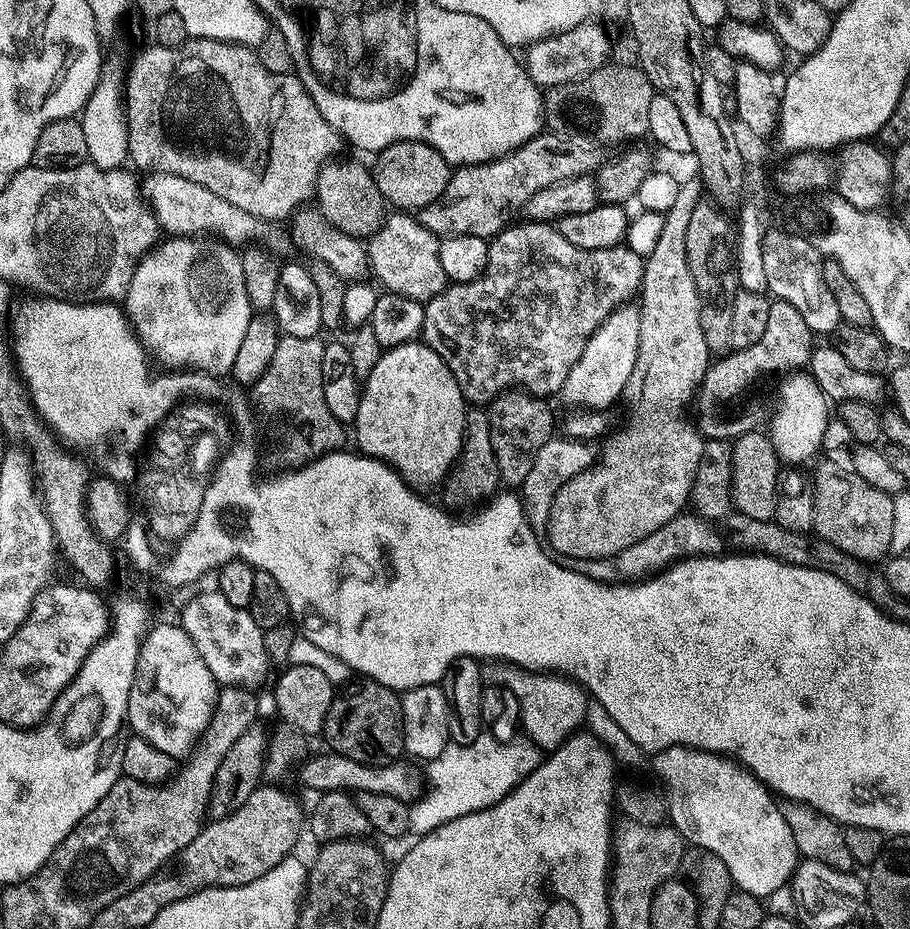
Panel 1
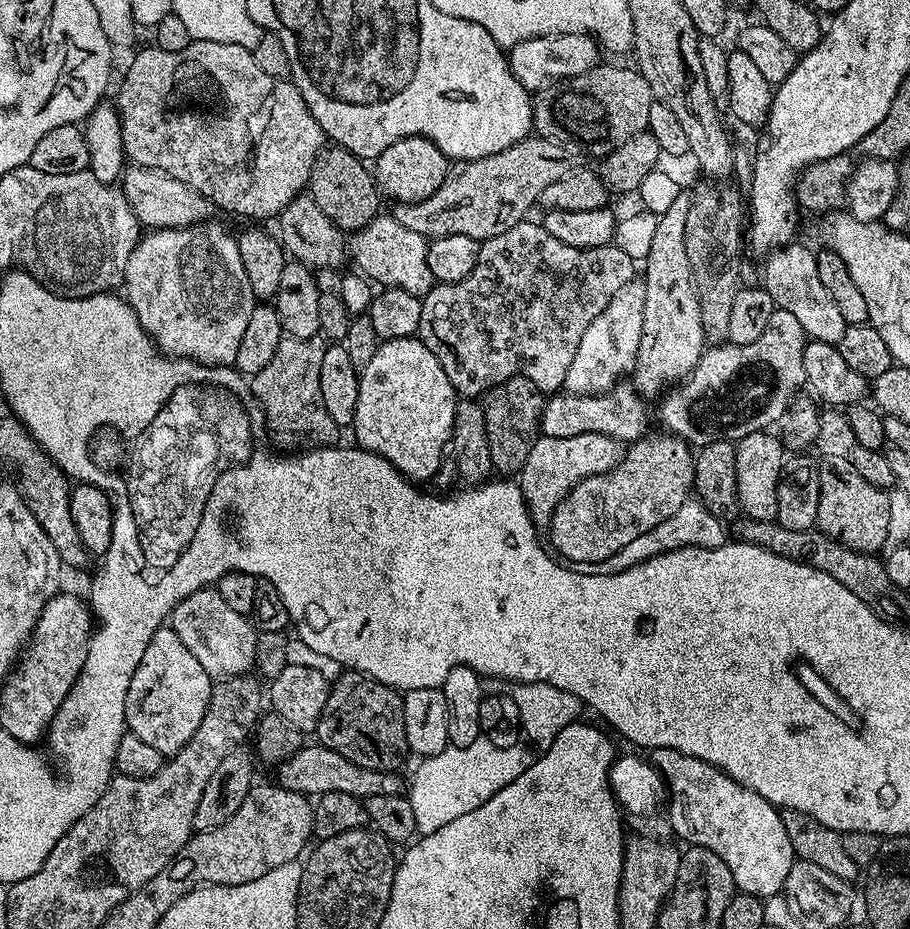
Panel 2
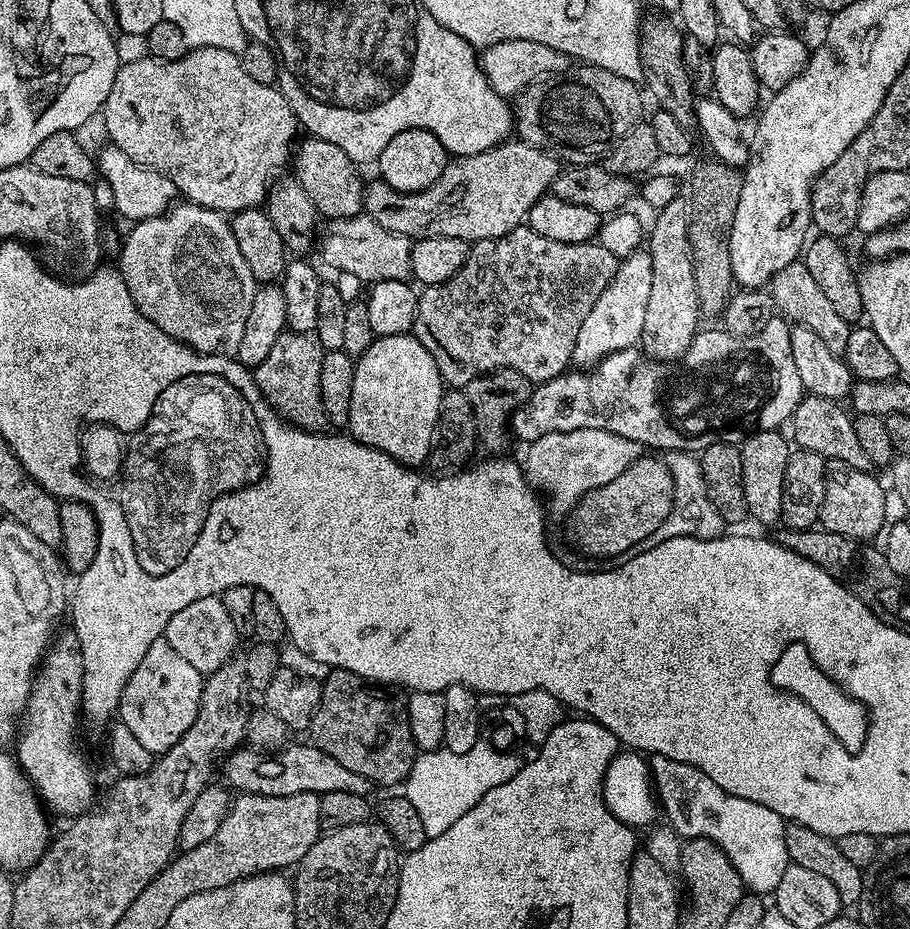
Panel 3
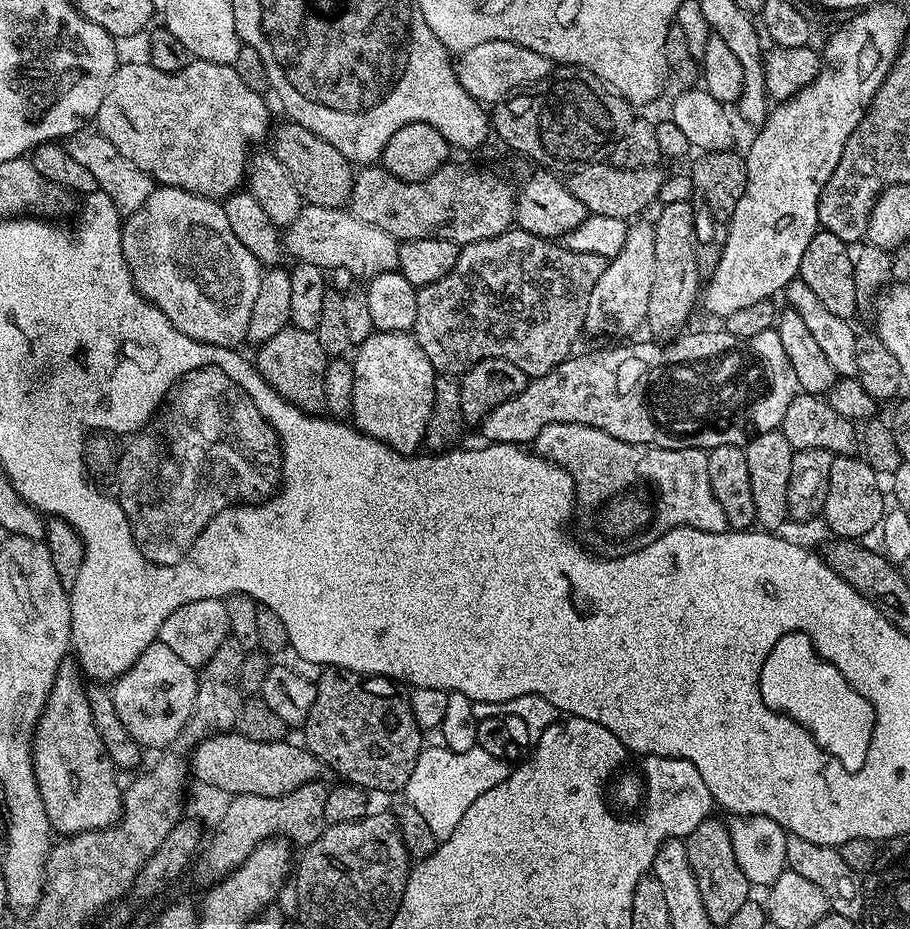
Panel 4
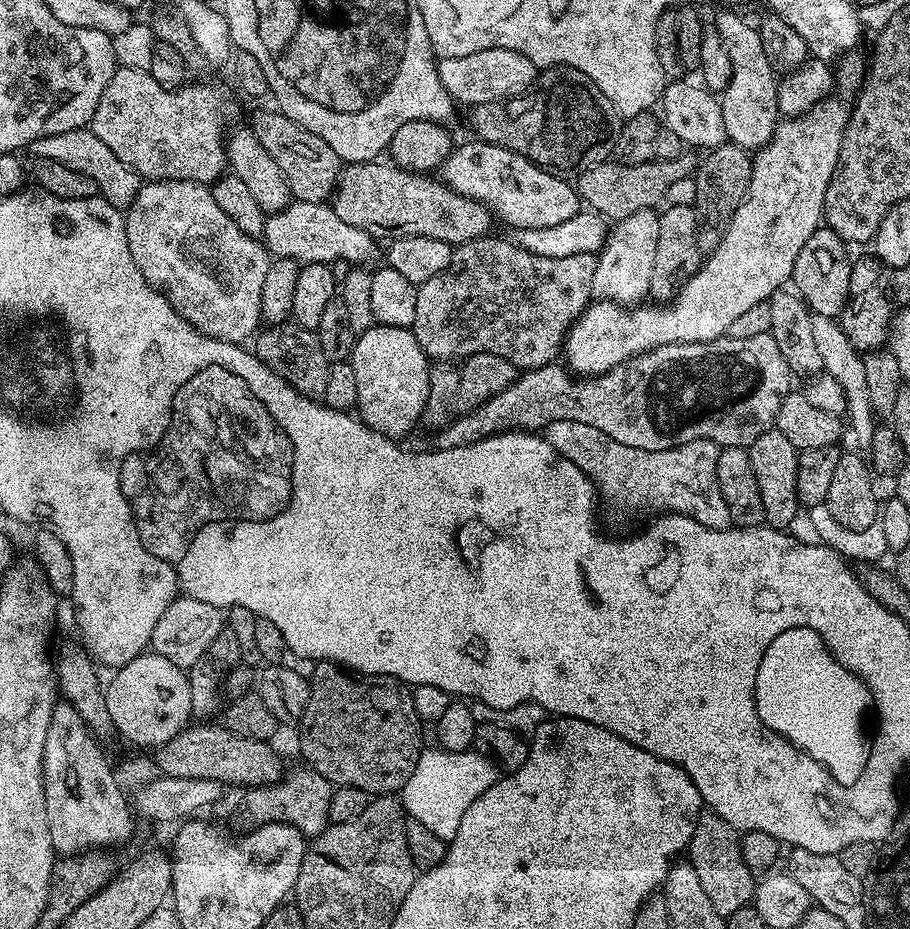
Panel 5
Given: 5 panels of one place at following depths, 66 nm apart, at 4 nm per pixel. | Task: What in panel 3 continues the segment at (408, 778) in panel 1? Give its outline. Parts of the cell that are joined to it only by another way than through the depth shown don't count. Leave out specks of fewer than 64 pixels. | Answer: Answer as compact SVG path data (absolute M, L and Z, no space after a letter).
M311 742L305 744L289 743L278 752L271 754L267 752L257 752L251 746L241 746L233 752L227 753L222 760L222 768L224 764L223 783L229 789L235 790L240 794L251 794L253 796L289 796L290 794L302 794L303 792L314 792L323 794L330 790L346 790L349 794L358 794L359 796L368 796L370 790L370 781L362 778L362 774L354 774L354 770L346 770L346 766L342 766L342 762L330 758L330 754L326 754L321 748L316 747Z

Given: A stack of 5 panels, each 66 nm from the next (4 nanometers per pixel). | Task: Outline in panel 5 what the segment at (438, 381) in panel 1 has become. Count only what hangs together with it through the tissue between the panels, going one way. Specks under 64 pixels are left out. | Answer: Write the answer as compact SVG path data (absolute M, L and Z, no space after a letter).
M373 324L370 330L357 335L356 345L352 347L350 363L358 385L355 411L366 426L370 426L383 436L401 438L400 436L406 435L416 423L421 423L426 406L426 394L428 393L430 360L424 355L422 346L418 346L411 328Z

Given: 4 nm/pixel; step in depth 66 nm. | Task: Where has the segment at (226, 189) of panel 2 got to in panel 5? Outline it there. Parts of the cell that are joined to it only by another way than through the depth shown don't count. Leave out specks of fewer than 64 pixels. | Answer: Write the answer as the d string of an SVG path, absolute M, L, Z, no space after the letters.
M117 67L106 90L102 90L102 98L98 98L98 110L92 115L90 131L141 178L149 181L192 180L195 184L211 186L226 172L224 119L227 116L228 100L223 90L212 84L188 82L172 91L160 86L149 71Z

